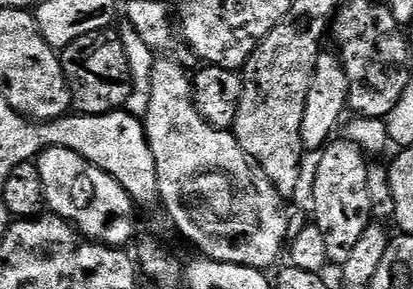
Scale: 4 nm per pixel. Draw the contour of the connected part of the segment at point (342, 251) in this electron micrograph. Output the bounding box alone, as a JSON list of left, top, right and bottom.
[313,140,372,268]

